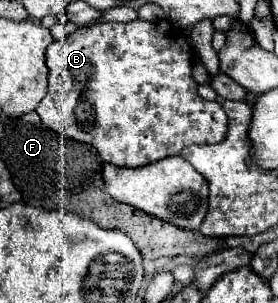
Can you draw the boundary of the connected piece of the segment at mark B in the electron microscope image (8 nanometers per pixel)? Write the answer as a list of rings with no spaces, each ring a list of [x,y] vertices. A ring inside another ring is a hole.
[[[134,20],[134,22],[110,22],[110,24],[94,24],[88,28],[80,28],[74,34],[68,34],[64,40],[56,40],[50,44],[50,50],[46,50],[46,66],[50,70],[48,74],[48,94],[46,98],[40,102],[38,106],[38,116],[42,118],[44,126],[48,126],[50,130],[62,132],[78,142],[84,144],[92,144],[100,158],[104,162],[122,166],[122,168],[138,168],[156,160],[162,160],[166,156],[174,156],[180,154],[182,148],[188,148],[192,144],[218,144],[220,140],[226,138],[228,134],[228,118],[226,112],[222,110],[222,106],[218,102],[208,102],[198,94],[198,84],[192,78],[192,46],[188,46],[188,42],[184,40],[186,34],[178,28],[174,28],[168,20],[156,20],[156,22],[146,22],[146,20]]]

